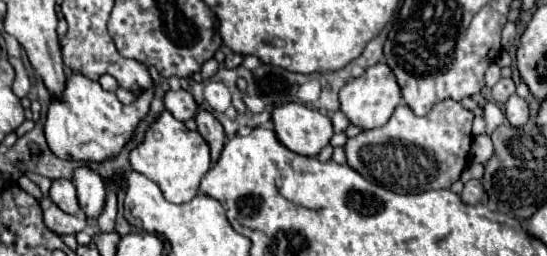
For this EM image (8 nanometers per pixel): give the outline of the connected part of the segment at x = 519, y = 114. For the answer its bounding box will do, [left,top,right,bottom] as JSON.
[505,93,529,127]

